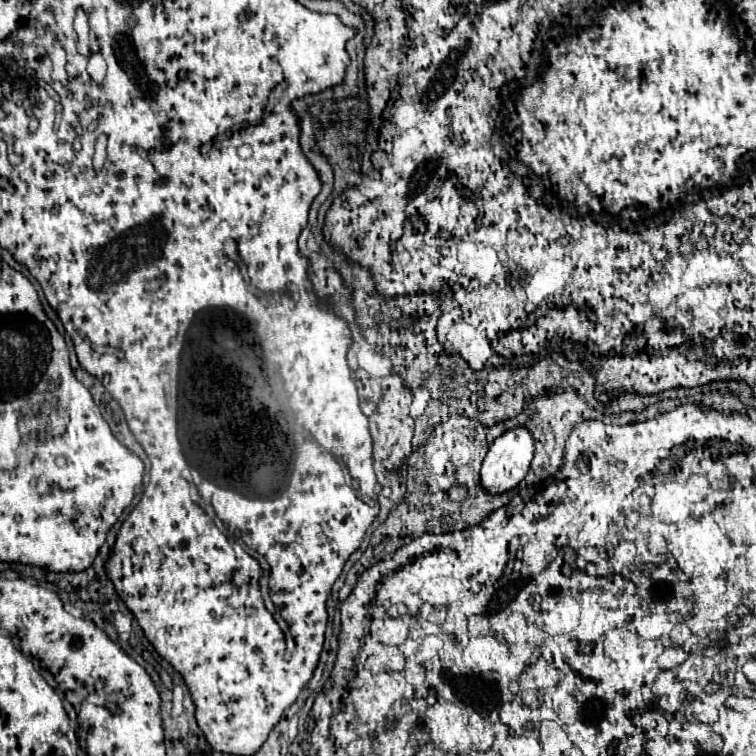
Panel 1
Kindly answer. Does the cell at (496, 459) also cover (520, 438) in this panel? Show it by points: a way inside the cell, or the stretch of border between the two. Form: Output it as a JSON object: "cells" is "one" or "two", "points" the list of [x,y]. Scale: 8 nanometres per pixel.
{"cells":"one","points":[[518,447]]}

